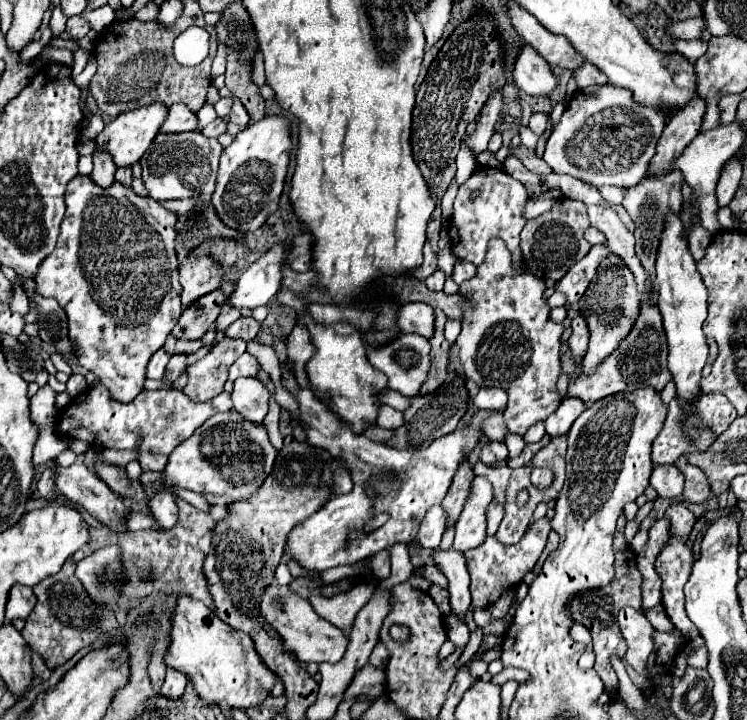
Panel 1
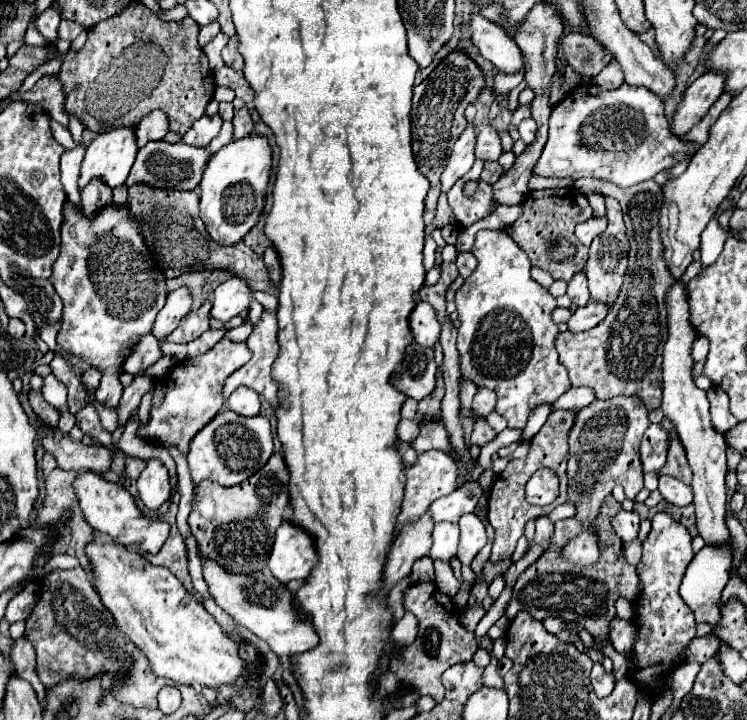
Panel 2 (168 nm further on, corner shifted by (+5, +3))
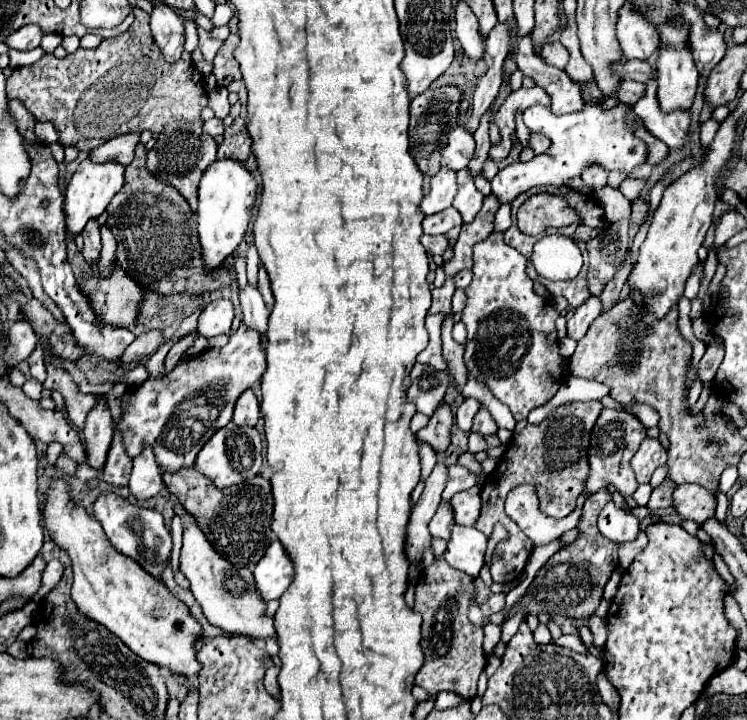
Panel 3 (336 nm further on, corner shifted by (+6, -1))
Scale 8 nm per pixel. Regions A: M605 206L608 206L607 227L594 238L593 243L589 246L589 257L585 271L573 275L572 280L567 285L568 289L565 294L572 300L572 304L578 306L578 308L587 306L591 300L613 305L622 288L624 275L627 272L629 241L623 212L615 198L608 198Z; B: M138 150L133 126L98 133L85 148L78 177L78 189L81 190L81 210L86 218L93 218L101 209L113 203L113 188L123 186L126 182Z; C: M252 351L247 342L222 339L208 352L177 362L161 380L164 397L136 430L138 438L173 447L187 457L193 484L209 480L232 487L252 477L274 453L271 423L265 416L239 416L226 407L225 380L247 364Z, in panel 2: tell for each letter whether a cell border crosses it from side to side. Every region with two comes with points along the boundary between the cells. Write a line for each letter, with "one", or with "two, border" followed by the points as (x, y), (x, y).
A: two, border (585, 271), (587, 285), (591, 299)
B: two, border (112, 189), (101, 181), (93, 179), (81, 190)
C: two, border (227, 410), (220, 411), (191, 440), (187, 456)

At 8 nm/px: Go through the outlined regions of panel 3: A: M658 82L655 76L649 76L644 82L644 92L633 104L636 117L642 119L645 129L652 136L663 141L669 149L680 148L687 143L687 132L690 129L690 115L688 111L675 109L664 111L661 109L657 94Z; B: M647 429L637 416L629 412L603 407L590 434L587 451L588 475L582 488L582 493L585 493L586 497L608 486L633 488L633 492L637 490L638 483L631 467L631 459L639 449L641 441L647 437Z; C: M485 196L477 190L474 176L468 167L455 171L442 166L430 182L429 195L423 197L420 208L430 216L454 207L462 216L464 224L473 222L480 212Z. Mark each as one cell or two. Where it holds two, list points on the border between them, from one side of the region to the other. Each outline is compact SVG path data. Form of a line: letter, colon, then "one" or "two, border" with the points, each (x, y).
A: one
B: one
C: two, border (457, 171), (457, 190), (451, 203), (452, 206)

